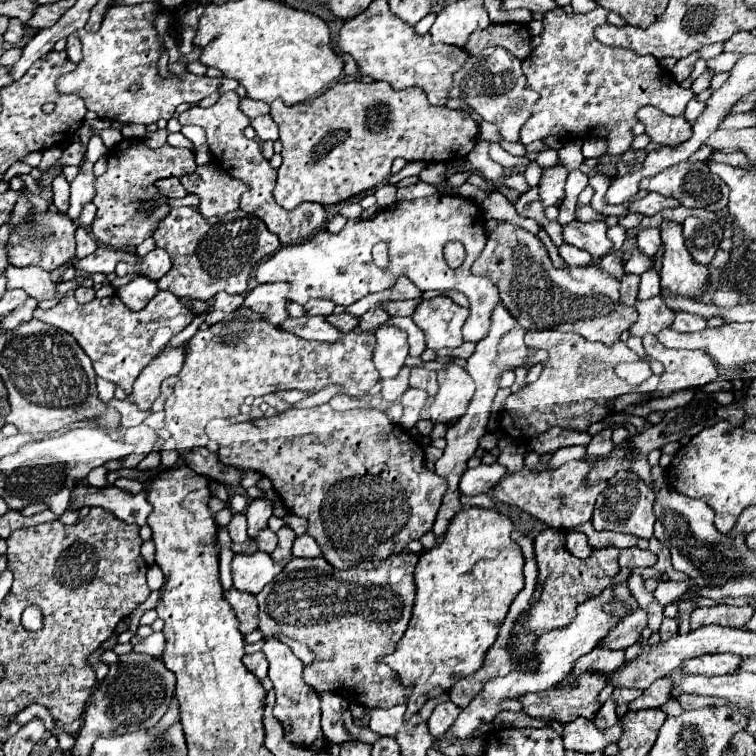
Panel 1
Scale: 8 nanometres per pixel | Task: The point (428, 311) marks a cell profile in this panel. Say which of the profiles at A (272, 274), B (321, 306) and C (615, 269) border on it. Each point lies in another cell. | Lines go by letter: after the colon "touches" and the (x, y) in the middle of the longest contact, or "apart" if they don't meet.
A: touches (463, 325)
B: apart
C: apart

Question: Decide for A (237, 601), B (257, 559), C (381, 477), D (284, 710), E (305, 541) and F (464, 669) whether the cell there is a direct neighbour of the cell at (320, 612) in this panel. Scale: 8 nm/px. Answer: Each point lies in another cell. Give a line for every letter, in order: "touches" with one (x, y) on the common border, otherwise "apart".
A: touches (258, 611)
B: touches (273, 578)
C: touches (360, 562)
D: touches (306, 682)
E: touches (306, 557)
F: touches (402, 636)

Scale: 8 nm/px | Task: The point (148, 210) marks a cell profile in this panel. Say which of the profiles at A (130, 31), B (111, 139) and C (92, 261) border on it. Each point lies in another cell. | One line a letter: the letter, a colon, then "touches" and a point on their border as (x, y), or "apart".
A: touches (133, 138)
B: touches (115, 145)
C: touches (115, 247)

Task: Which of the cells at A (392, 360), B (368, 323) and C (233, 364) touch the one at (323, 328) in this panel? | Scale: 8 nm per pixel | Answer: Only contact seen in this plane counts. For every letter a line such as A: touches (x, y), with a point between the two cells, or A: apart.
A: apart
B: apart
C: touches (308, 340)

